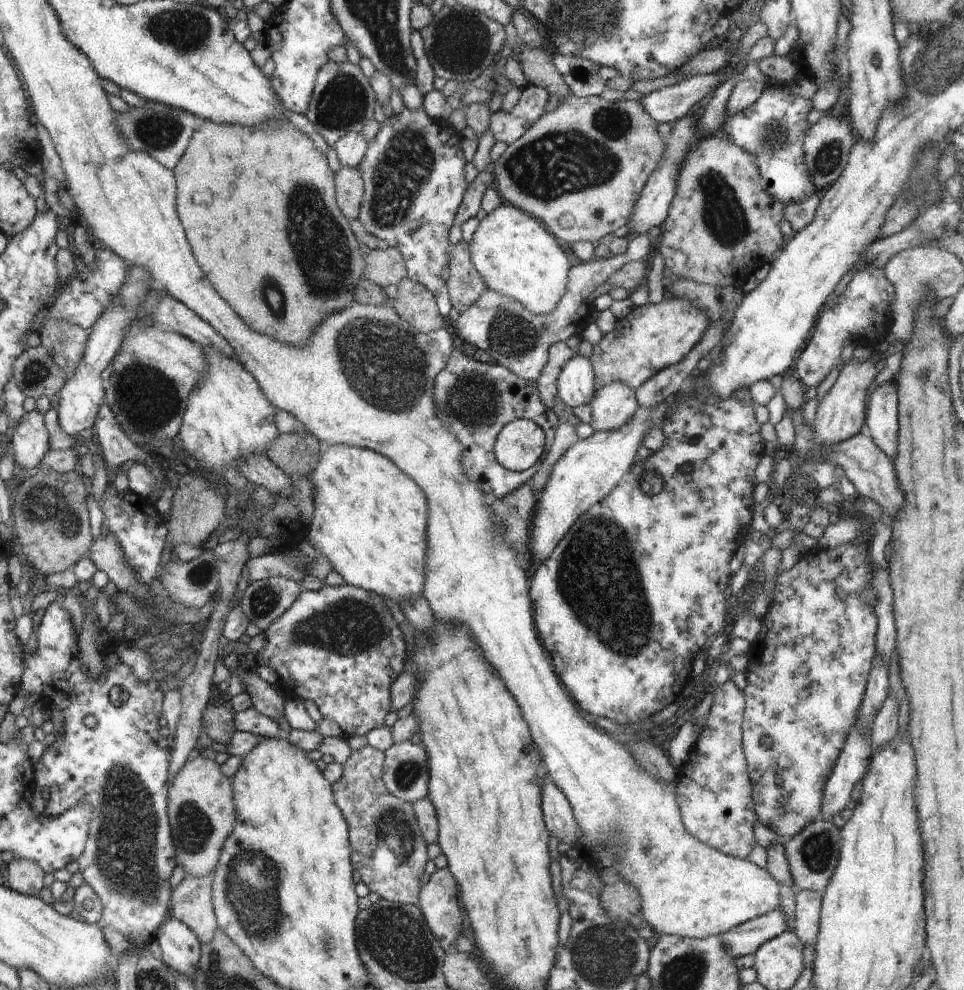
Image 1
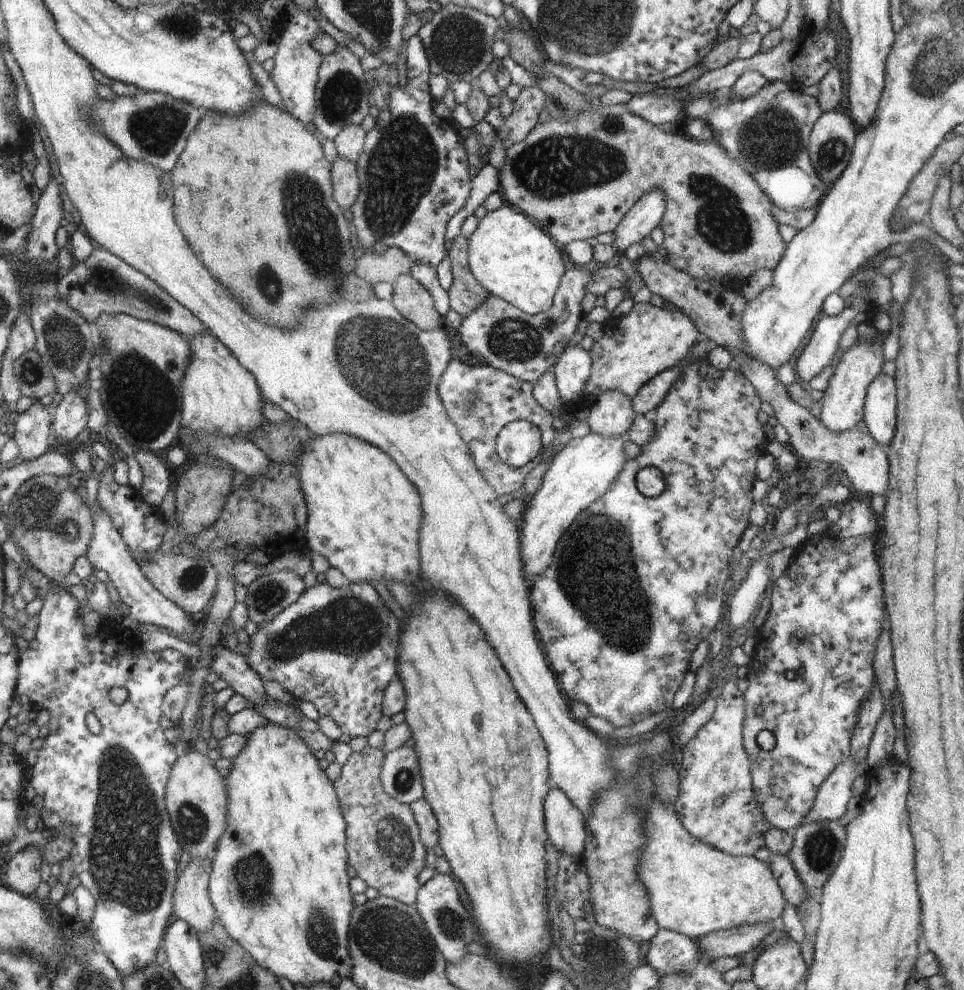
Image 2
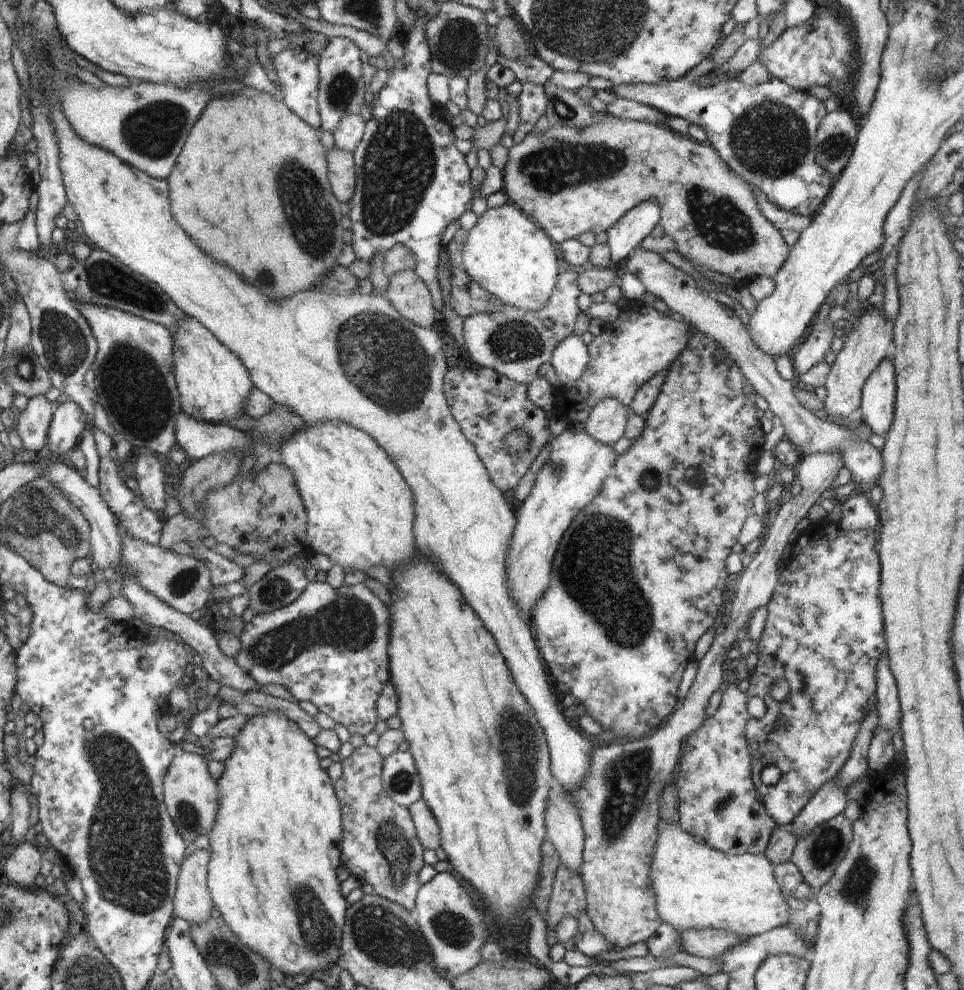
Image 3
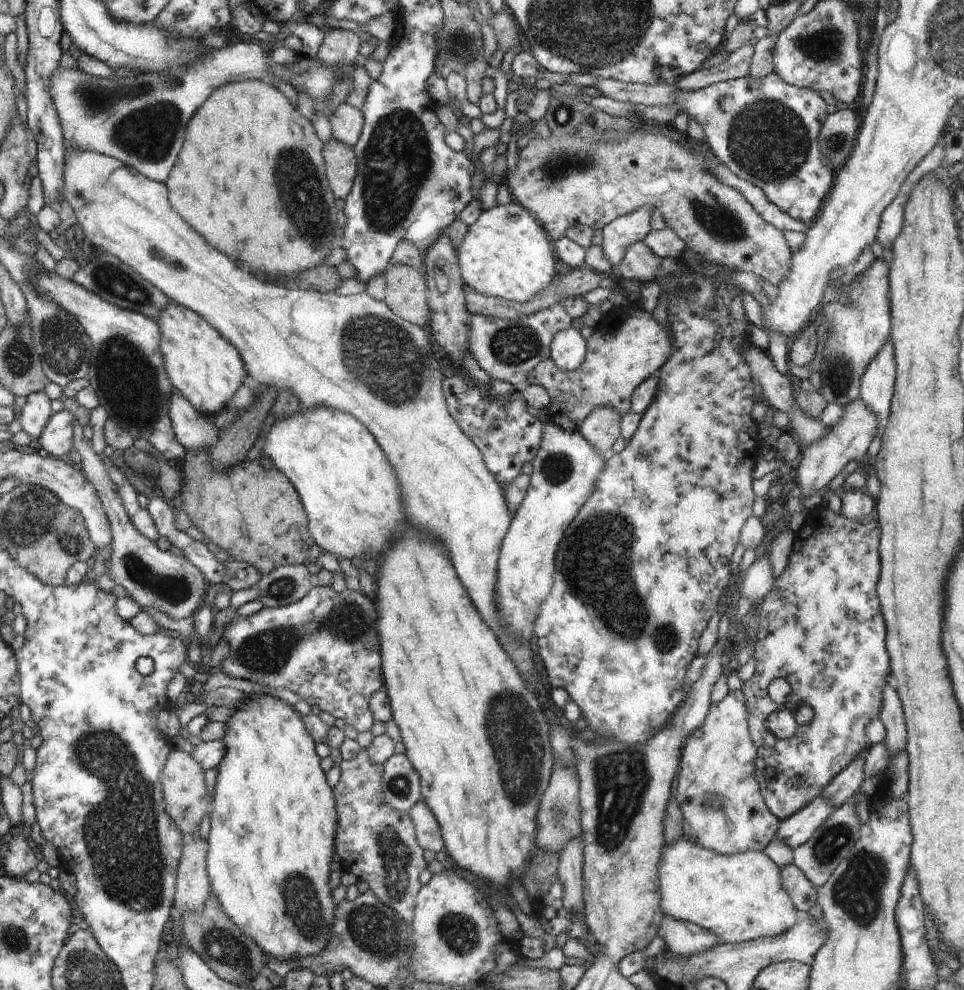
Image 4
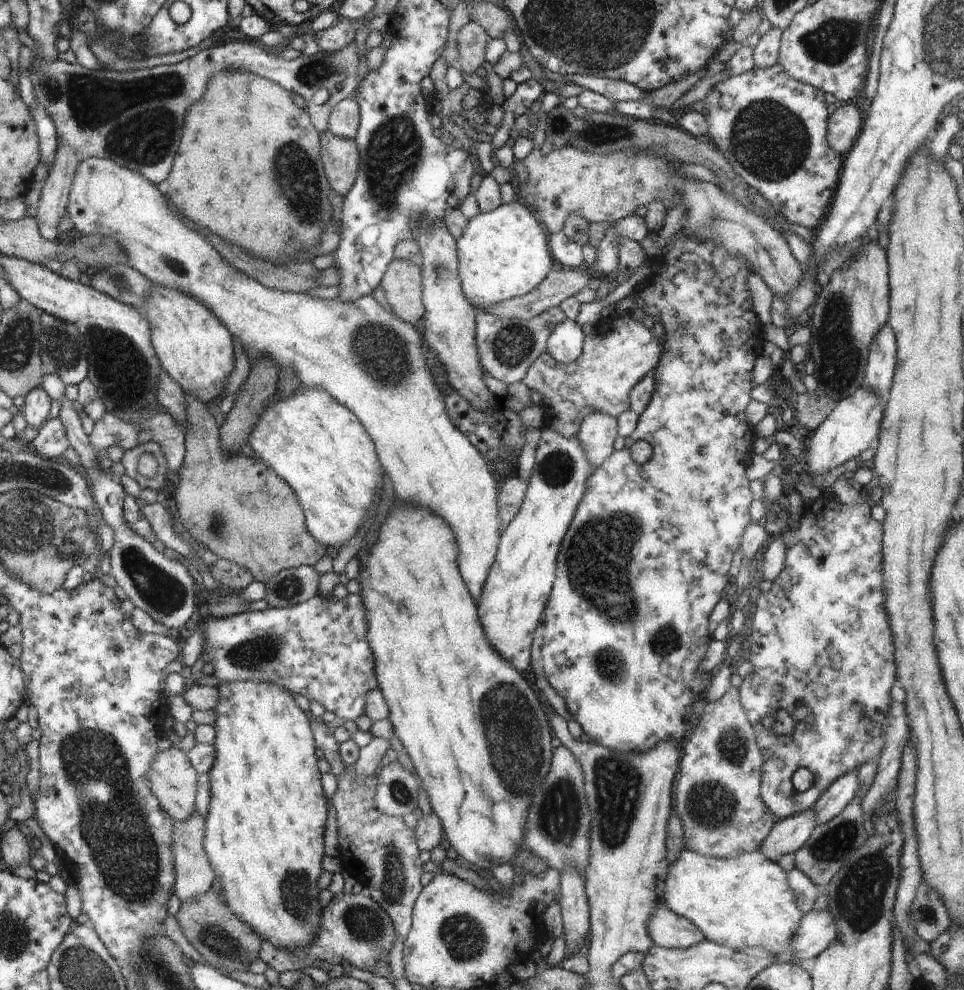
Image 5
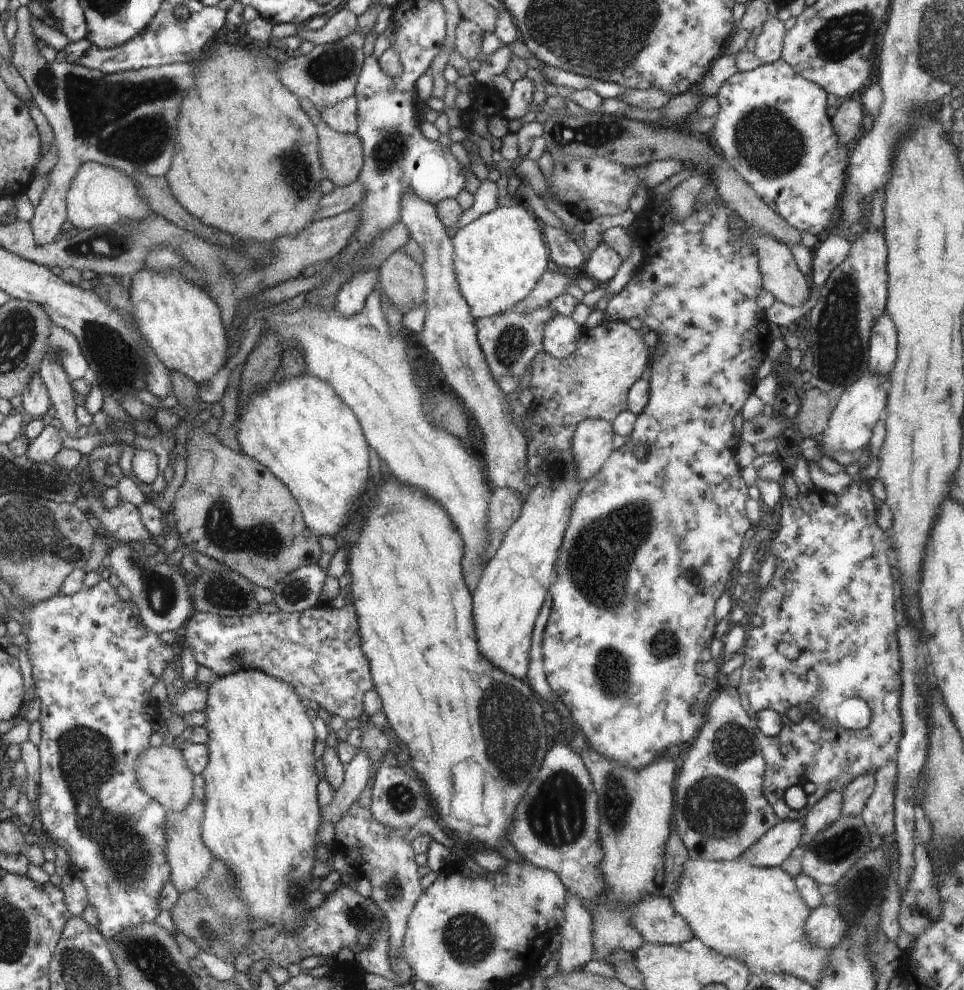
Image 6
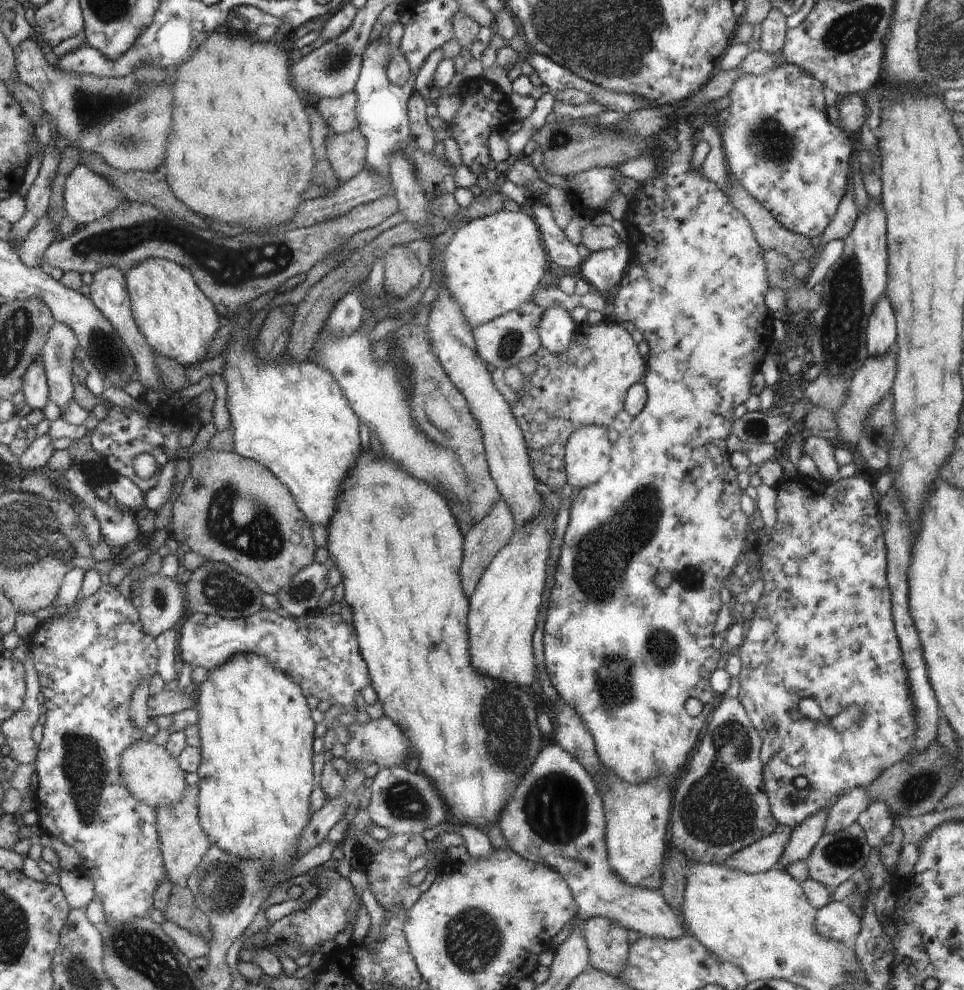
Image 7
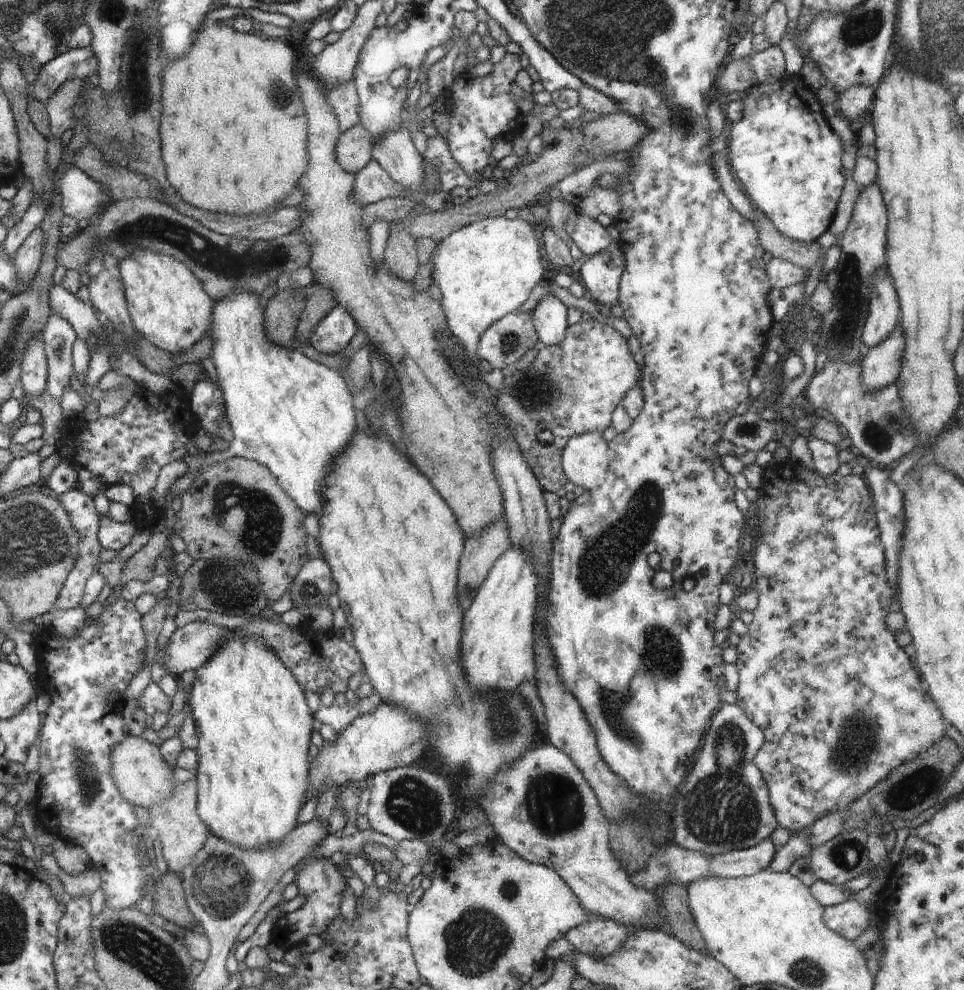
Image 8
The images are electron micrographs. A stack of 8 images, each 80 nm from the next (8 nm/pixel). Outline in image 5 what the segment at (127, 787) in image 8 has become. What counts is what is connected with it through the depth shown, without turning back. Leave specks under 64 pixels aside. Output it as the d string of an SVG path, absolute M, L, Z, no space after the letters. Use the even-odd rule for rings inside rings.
M171 746L169 749L158 751L155 760L151 762L149 772L149 787L152 794L160 801L162 808L173 818L174 821L186 820L196 812L196 788L198 788L199 774L191 765L187 753Z

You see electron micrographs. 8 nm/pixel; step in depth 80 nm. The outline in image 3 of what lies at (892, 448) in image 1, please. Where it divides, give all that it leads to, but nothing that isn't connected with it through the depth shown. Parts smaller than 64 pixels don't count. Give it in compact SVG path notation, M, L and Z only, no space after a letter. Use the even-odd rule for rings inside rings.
M884 357L866 379L858 417L873 433L885 438L895 409L896 381L893 361Z

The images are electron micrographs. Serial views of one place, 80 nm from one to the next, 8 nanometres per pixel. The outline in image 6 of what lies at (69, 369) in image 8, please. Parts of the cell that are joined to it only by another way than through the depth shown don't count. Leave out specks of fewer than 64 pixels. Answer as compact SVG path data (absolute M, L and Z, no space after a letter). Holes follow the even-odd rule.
M52 355L41 360L39 368L44 386L48 389L51 404L57 410L56 418L64 425L64 435L75 437L80 427L75 415L74 395L75 391L71 385L71 378L59 363L59 360Z

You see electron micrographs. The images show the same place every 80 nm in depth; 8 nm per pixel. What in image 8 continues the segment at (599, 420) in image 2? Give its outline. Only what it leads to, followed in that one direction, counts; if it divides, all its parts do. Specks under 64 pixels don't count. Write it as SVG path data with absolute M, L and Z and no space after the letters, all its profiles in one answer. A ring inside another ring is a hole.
M599 432L582 433L568 439L561 456L567 480L586 491L604 482L608 463L608 445Z

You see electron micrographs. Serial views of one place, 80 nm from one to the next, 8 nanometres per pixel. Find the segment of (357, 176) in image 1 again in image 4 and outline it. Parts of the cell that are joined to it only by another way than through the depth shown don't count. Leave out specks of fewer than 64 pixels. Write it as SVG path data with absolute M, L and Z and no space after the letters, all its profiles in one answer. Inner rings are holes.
M332 139L324 144L322 156L332 194L336 199L346 200L357 172L354 149Z

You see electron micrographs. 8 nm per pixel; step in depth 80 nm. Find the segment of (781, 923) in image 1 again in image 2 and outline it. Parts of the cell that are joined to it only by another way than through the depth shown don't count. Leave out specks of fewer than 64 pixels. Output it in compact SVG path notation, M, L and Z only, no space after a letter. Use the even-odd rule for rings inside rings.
M765 924L742 925L741 927L734 927L728 930L720 929L692 940L697 943L700 952L703 952L712 959L716 959L720 956L743 955L751 951L752 948L757 947L774 929L776 929L775 926Z

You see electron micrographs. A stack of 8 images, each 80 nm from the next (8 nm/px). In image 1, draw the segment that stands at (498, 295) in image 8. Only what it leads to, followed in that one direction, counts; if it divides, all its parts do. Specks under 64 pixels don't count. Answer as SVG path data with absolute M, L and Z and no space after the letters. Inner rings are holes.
M502 202L479 221L469 245L472 264L484 279L486 288L517 300L532 314L552 312L568 288L570 262L558 239L538 219L510 203Z

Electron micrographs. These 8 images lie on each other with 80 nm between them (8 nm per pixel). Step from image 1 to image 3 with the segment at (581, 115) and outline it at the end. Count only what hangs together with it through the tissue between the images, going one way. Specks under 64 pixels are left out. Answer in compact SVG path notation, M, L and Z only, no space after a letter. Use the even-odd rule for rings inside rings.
M605 113L605 119L589 125L583 129L572 127L554 127L548 129L545 134L528 133L519 143L515 143L509 148L509 158L506 166L503 168L503 191L507 199L529 215L536 225L540 227L547 236L555 243L561 244L569 239L576 239L583 233L590 232L595 236L605 232L615 225L615 223L625 216L630 210L638 207L641 203L653 201L660 210L661 220L659 225L664 229L664 233L670 236L676 244L678 252L685 260L689 260L693 265L709 268L720 274L727 274L737 281L751 281L757 276L770 276L775 278L777 272L782 268L789 255L789 246L784 242L781 232L769 221L766 220L764 213L760 210L752 192L751 184L742 180L740 176L720 158L714 147L707 142L698 142L689 136L681 136L670 131L667 126L660 123L646 123L645 121L624 121Z

